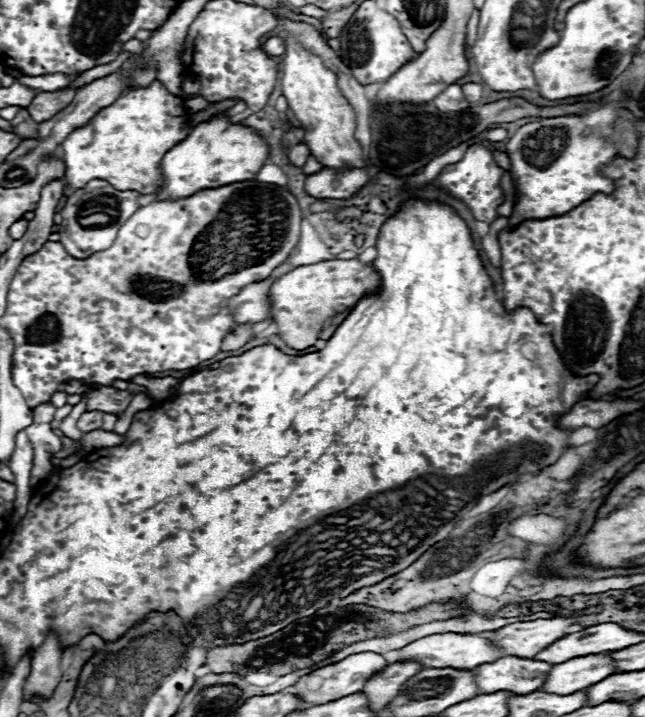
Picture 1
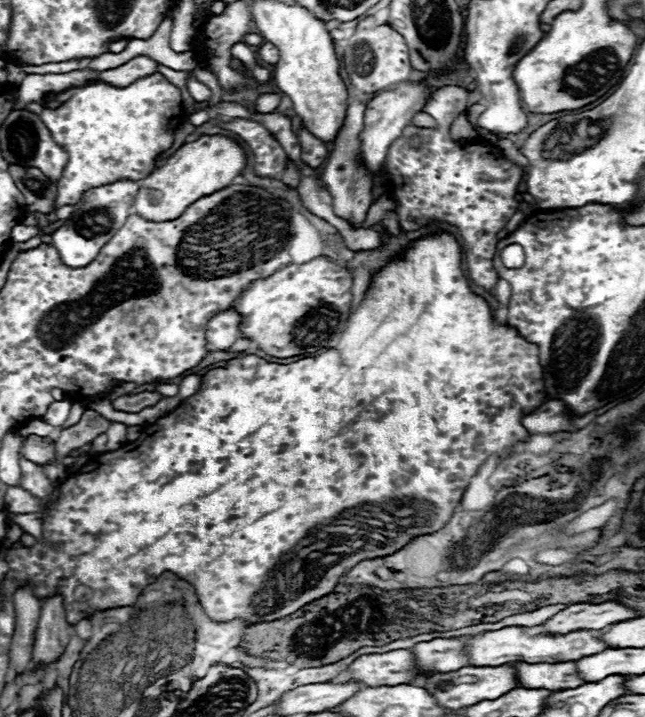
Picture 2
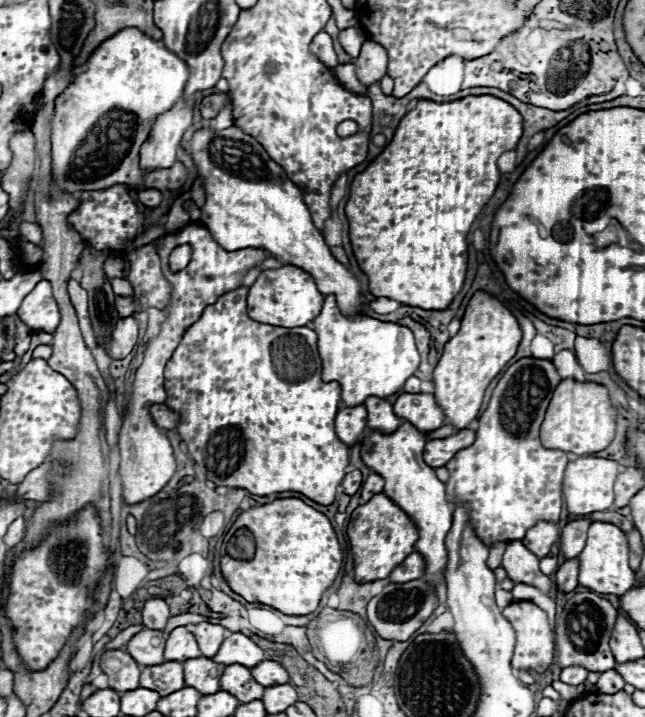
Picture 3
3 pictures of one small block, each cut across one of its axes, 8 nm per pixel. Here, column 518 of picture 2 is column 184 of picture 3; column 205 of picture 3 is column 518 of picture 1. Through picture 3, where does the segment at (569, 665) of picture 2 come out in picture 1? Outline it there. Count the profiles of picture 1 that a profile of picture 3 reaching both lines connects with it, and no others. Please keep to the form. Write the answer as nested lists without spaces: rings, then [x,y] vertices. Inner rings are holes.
[[[506,656],[492,664],[482,664],[480,668],[472,670],[476,674],[478,688],[484,694],[510,690],[514,694],[526,694],[542,688],[546,676],[550,672],[550,664],[530,658],[516,658]]]

